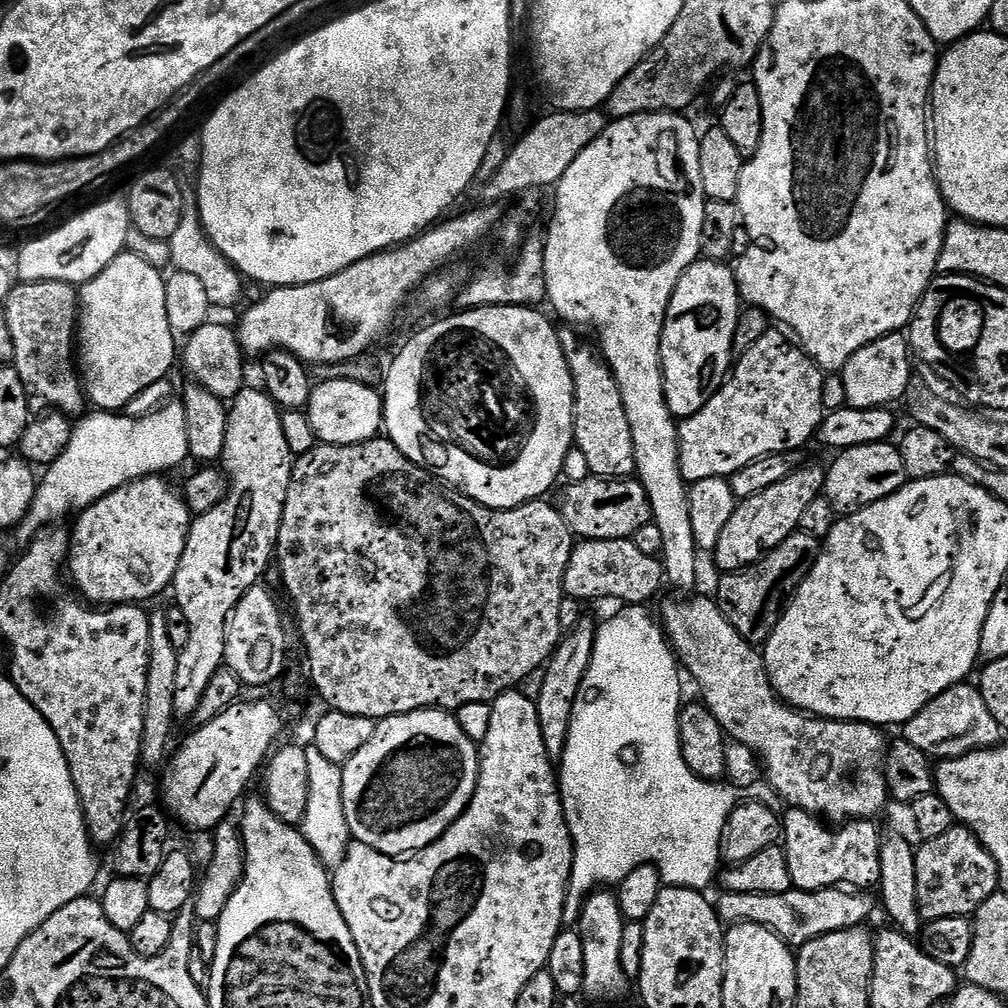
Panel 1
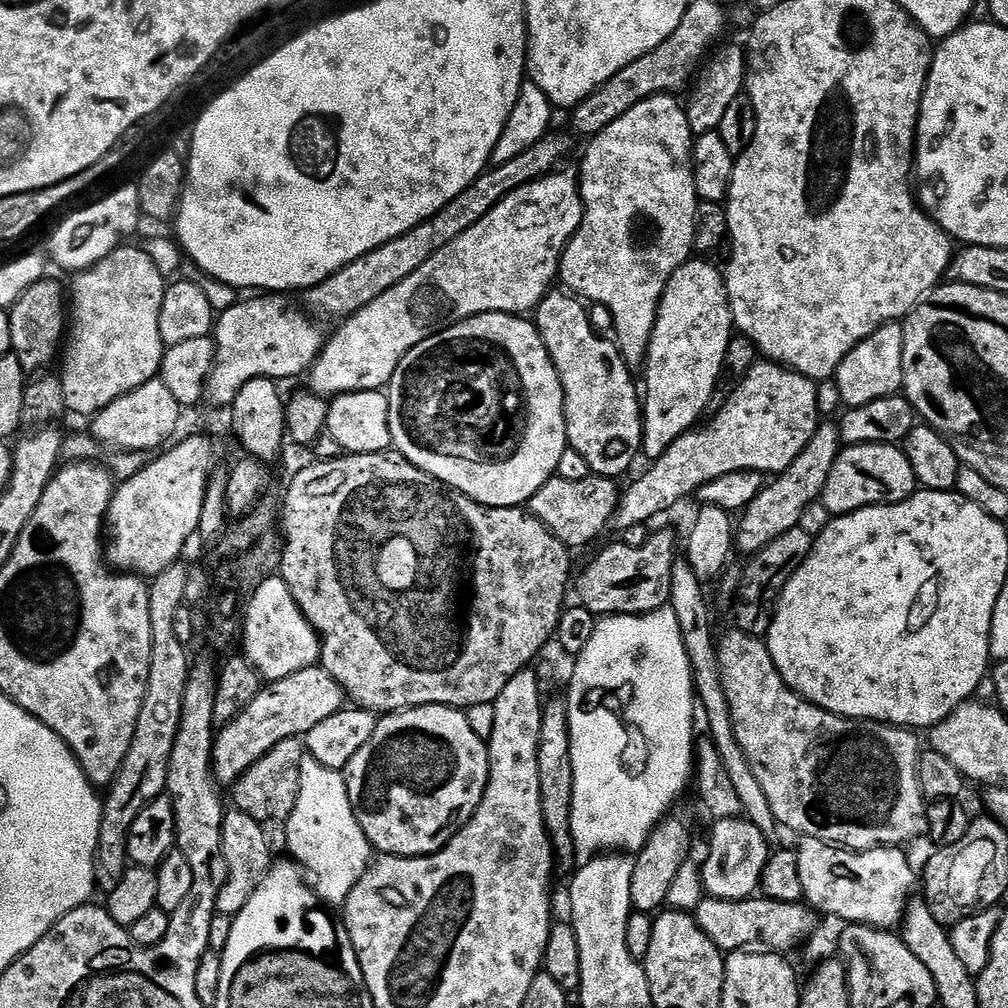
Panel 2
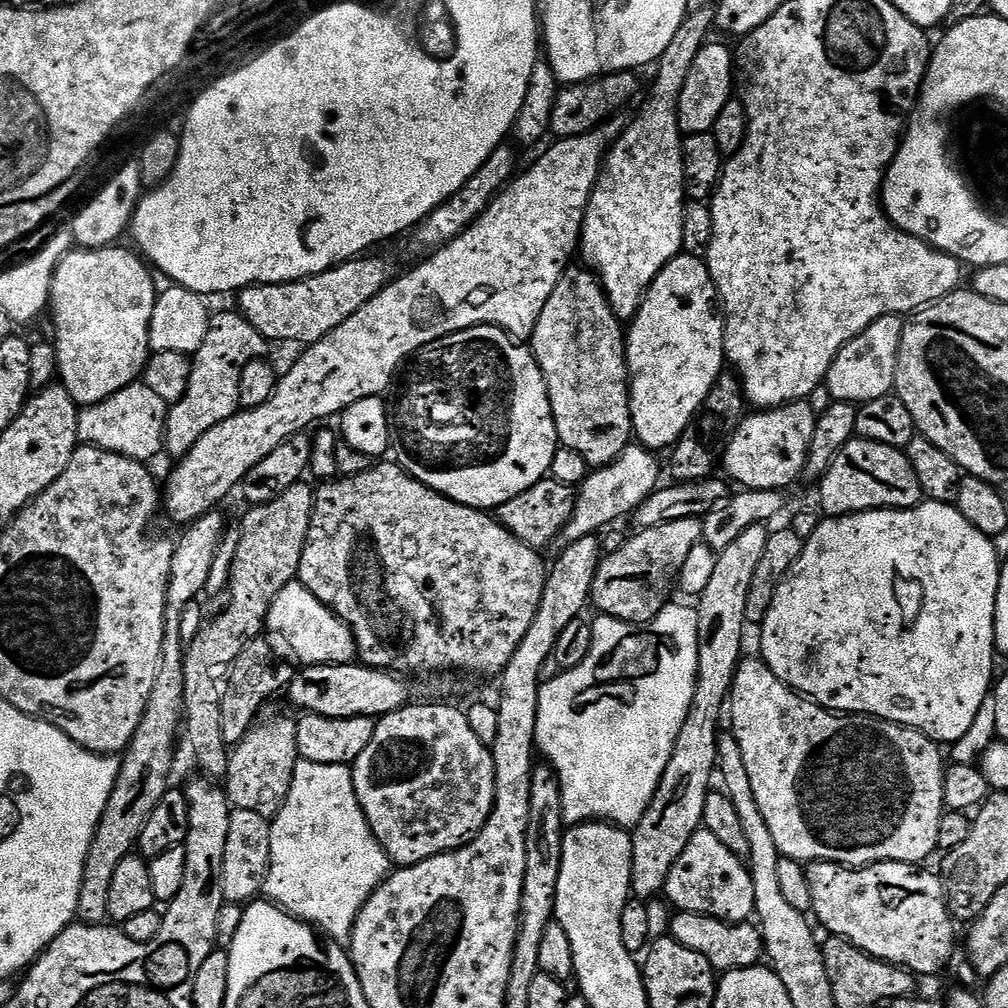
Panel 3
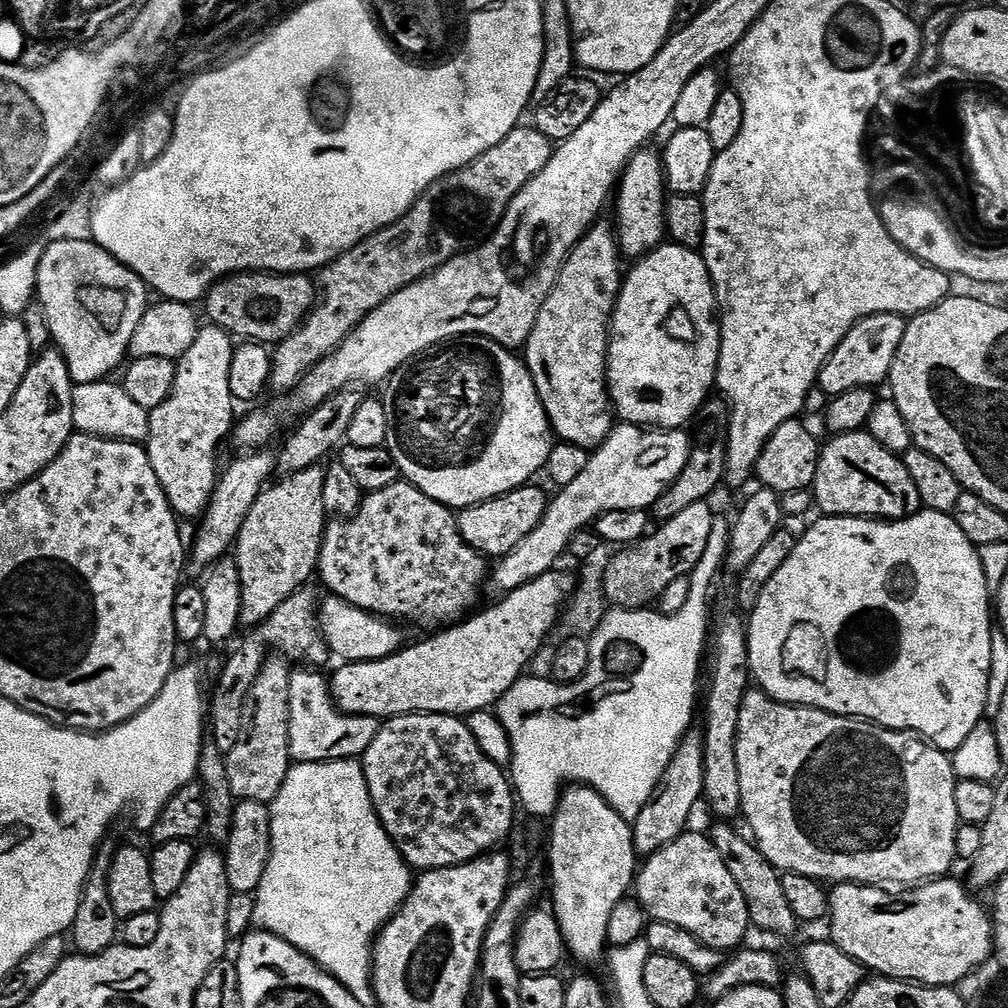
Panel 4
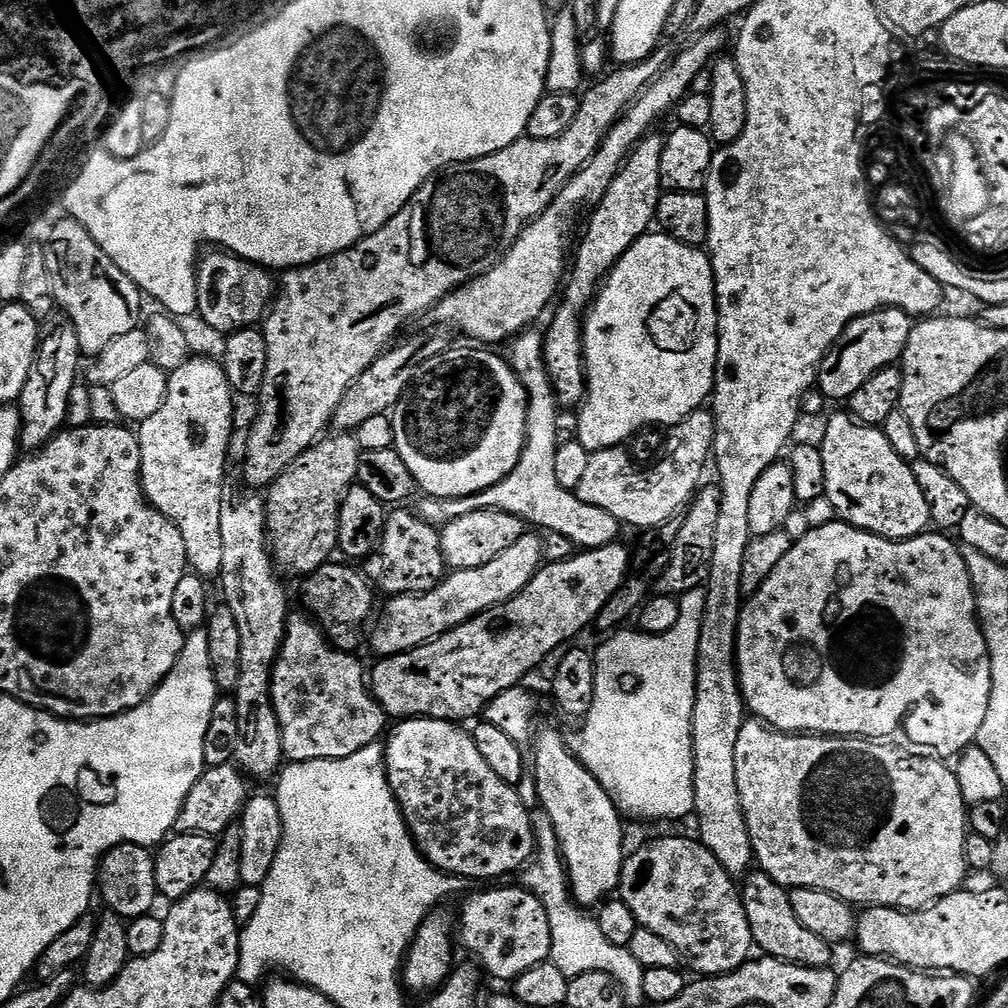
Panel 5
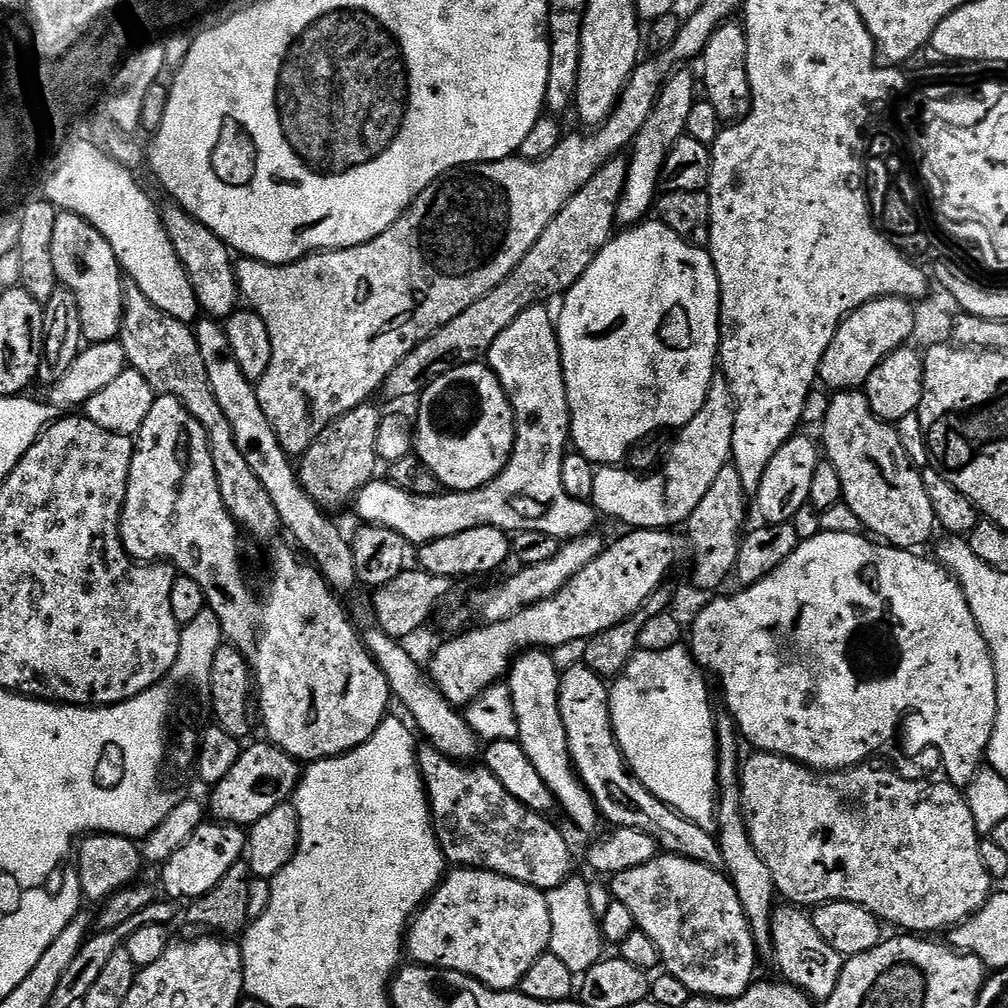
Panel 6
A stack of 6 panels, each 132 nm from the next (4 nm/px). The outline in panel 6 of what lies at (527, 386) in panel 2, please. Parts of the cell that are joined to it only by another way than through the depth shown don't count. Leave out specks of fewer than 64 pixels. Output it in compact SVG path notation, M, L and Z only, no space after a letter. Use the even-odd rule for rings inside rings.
M487 363L459 364L431 380L418 397L420 409L414 412L414 452L445 489L469 492L486 486L508 464L516 441L516 415Z

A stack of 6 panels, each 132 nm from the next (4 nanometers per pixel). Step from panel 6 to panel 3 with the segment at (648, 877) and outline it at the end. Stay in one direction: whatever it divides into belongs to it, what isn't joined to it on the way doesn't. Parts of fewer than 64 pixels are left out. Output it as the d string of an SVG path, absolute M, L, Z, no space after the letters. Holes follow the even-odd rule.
M707 830L692 835L678 862L674 862L670 878L666 878L663 895L668 896L676 912L713 916L728 924L742 924L754 916L754 882L747 863L726 850L726 846L722 846L722 842Z

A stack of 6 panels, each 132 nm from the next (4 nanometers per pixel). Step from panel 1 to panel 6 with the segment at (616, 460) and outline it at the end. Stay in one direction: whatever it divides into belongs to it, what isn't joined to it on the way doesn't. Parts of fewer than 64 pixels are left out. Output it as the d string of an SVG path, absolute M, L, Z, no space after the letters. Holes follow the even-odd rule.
M678 70L662 86L662 90L654 102L654 110L650 110L650 118L646 118L642 130L638 130L635 140L630 145L632 156L630 155L627 159L628 173L626 174L624 198L618 202L617 225L635 226L653 211L656 197L661 191L662 166L666 162L674 142L678 142L678 138L685 136L690 110L693 110L697 101L698 80L697 77L695 80L688 70Z

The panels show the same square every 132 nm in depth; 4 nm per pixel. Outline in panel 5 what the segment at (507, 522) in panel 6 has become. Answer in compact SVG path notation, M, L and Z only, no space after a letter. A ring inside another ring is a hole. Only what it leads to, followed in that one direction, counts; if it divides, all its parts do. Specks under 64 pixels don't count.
M525 330L513 336L507 345L506 359L514 370L518 382L528 391L528 421L526 422L526 438L524 449L520 455L518 466L510 470L502 482L490 486L473 496L458 498L438 498L430 496L421 499L418 515L428 524L443 526L454 522L454 518L462 518L462 514L474 514L474 510L502 510L506 514L514 514L522 518L525 525L544 528L545 533L565 535L577 549L591 550L607 544L617 543L621 539L622 525L618 518L606 514L598 506L590 506L576 497L575 492L568 492L558 482L554 474L554 458L562 443L560 436L560 412L562 405L556 398L552 385L552 376L544 361L544 332Z

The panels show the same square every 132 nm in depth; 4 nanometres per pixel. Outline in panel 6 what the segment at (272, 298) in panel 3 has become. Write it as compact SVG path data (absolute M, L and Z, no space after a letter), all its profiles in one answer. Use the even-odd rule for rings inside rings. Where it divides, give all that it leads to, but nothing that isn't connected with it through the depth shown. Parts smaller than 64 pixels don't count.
M169 202L160 208L164 229L174 246L180 264L186 270L190 286L196 295L196 303L204 308L209 317L227 318L237 311L241 303L240 283L236 281L234 256L224 241L219 240L214 230L206 227L201 220L195 220L180 204Z

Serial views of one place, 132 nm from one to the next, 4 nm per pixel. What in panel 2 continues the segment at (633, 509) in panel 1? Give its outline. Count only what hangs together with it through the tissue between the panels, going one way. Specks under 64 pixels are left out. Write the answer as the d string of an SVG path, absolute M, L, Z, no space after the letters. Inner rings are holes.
M595 474L582 478L582 482L570 482L555 475L528 499L526 508L570 550L584 548L609 529L612 516L620 507L621 489L616 484L615 479Z

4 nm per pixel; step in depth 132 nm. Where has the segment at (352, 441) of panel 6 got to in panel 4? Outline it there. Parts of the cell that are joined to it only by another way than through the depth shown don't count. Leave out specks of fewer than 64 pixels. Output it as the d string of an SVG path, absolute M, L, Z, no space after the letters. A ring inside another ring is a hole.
M317 466L277 479L250 506L234 549L244 603L240 622L245 629L251 630L270 618L290 594L305 587L311 581L308 579L317 575L326 527L322 502L324 471Z

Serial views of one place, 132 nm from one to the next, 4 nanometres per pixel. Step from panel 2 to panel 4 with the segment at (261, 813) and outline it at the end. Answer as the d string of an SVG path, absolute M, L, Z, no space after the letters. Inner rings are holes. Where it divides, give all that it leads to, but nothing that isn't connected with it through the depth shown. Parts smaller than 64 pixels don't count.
M273 654L268 657L254 682L250 719L244 729L244 737L238 746L234 746L234 750L226 754L230 790L234 790L237 801L249 800L271 805L282 790L282 782L286 782L286 774L294 763L290 754L291 677L289 661L279 654Z

